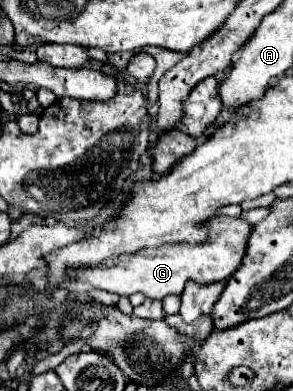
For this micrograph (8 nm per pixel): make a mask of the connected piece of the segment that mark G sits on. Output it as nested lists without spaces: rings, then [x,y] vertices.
[[[218,216],[214,218],[214,222],[210,222],[210,234],[214,234],[214,238],[210,238],[210,242],[204,242],[202,246],[182,244],[140,250],[138,254],[130,254],[126,258],[110,258],[110,262],[104,262],[94,270],[80,270],[80,274],[74,274],[74,280],[90,282],[94,288],[108,290],[118,296],[132,296],[136,292],[142,292],[150,300],[164,300],[168,294],[180,296],[188,280],[198,284],[226,282],[234,274],[234,270],[242,266],[252,228],[254,226],[244,218]]]

